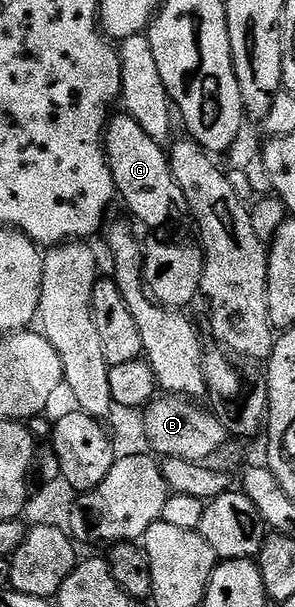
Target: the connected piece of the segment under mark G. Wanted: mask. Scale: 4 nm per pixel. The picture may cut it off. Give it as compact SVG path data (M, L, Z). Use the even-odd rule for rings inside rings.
M125 111L119 113L119 117L109 118L106 127L106 158L114 176L117 196L130 208L131 215L140 224L147 225L150 229L158 229L161 225L169 223L170 216L177 211L178 205L180 209L183 204L182 192L176 179L172 179L172 167L167 150L156 139L152 139L152 135L148 135L148 131L144 131L144 127L140 127L140 123L136 123L136 119L132 119L129 113Z

